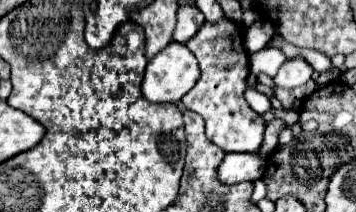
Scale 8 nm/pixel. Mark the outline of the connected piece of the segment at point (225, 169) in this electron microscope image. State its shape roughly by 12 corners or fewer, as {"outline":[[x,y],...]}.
{"outline":[[227,153],[219,179],[257,181],[267,161],[257,153]]}

